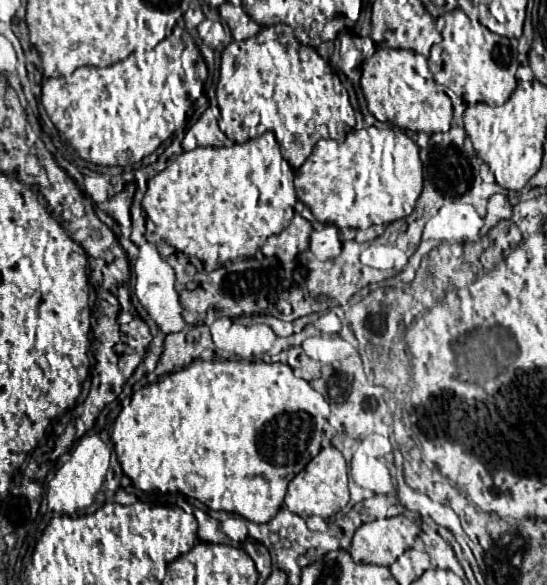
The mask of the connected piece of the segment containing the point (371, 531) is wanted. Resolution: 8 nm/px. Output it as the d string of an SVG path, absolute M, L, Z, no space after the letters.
M392 516L362 524L350 546L350 554L358 564L390 566L404 550L412 547L420 526L406 516Z

